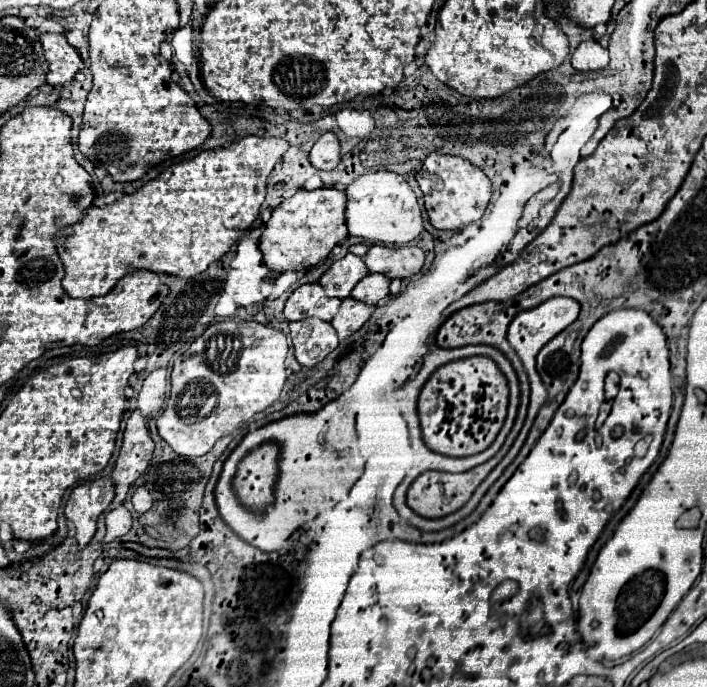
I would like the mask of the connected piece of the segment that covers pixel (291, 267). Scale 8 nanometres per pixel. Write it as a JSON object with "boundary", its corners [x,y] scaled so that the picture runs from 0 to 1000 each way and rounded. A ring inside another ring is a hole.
{"boundary":[[[457,272],[446,278],[423,275],[414,287],[403,290],[383,313],[380,325],[375,328],[366,365],[372,371],[372,383],[386,397],[403,394],[429,394],[446,389],[457,380],[468,362],[491,345],[488,328],[488,281],[474,272]]]}

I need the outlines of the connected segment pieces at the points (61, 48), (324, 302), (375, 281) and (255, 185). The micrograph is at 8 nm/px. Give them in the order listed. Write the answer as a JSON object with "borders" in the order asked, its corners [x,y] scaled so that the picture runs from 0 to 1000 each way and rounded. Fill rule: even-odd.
{"borders":[[[[61,48],[58,63],[61,63],[64,86],[69,89],[66,121],[81,127],[81,124],[92,124],[95,118],[100,118],[106,106],[117,98],[117,89],[109,71],[98,66],[89,48]]],[[[437,412],[417,421],[414,429],[406,435],[403,461],[406,467],[429,467],[437,461],[468,467],[479,444],[482,438],[463,432],[451,412]]],[[[522,397],[519,403],[513,403],[513,409],[496,424],[499,435],[508,435],[519,444],[533,444],[539,435],[545,435],[550,429],[550,403],[542,403],[536,397]]],[[[352,197],[327,208],[321,217],[284,220],[267,234],[242,240],[222,261],[205,266],[194,281],[174,284],[171,293],[149,301],[129,298],[112,325],[98,328],[78,342],[78,362],[92,386],[89,421],[98,432],[126,435],[151,429],[174,400],[191,392],[208,392],[216,397],[262,406],[287,397],[301,380],[313,377],[364,319],[366,301],[378,281],[378,258],[406,217],[409,208],[403,202]]]]}

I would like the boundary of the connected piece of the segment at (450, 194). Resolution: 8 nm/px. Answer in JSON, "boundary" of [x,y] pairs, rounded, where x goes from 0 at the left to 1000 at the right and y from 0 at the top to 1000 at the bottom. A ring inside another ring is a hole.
{"boundary":[[[610,223],[590,246],[587,258],[598,278],[607,325],[615,333],[649,333],[655,328],[680,319],[697,281],[692,258],[678,243],[672,243],[663,231],[655,229]]]}

